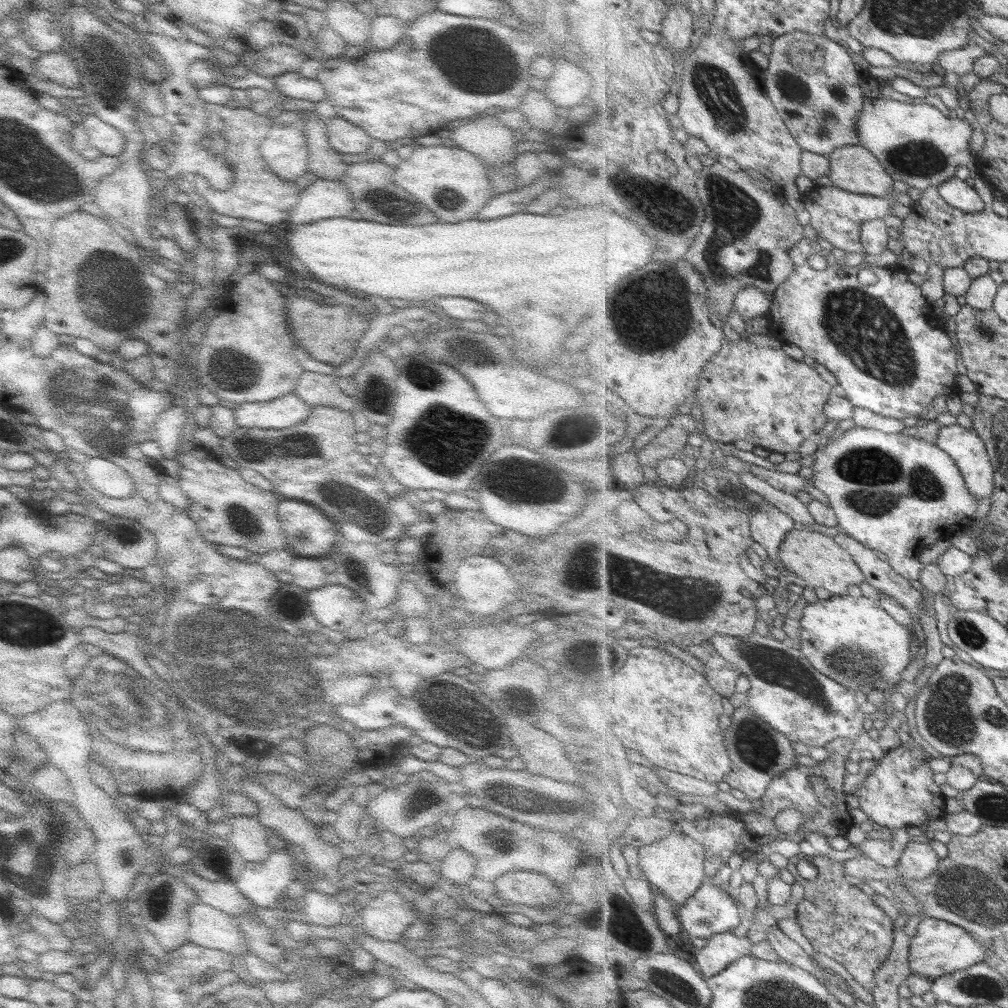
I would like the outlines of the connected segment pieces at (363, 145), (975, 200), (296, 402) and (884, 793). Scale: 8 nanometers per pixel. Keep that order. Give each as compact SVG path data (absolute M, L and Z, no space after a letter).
M335 116L328 120L328 141L340 154L364 154L370 149L372 138L361 126Z
M954 177L953 180L944 182L938 188L946 202L959 210L975 214L986 209L986 202L978 194L978 190L974 186L970 186L966 180Z
M296 392L270 402L244 402L233 406L237 426L247 429L292 428L312 414L312 407Z
M908 741L890 749L884 758L877 760L875 769L870 772L858 789L860 809L878 826L886 826L892 830L902 829L906 826L917 830L923 829L928 822L944 818L946 812L946 796L942 793L942 786L938 786L938 770L934 770L934 758L930 753L922 750L920 744Z

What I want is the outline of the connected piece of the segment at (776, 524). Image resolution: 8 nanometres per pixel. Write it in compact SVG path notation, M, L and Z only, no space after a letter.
M764 502L751 513L751 526L754 540L769 553L770 565L787 577L789 570L782 563L781 548L790 531L796 528L796 520L774 504Z

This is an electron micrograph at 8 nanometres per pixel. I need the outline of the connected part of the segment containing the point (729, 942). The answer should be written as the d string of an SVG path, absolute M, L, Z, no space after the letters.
M732 932L718 934L707 940L707 945L695 950L700 972L711 979L724 972L734 961L752 955L755 944L746 936L736 936Z

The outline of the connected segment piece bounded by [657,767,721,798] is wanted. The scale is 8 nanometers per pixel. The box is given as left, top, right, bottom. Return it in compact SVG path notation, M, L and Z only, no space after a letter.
M657 768L661 780L670 787L671 794L678 795L692 794L692 796L707 796L715 798L718 792L721 792L718 784L712 784L692 776L676 773L666 768Z

